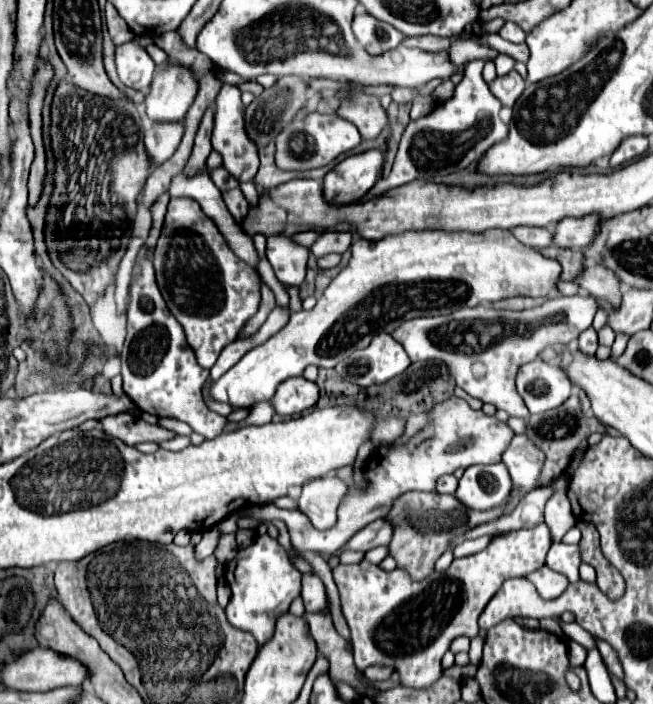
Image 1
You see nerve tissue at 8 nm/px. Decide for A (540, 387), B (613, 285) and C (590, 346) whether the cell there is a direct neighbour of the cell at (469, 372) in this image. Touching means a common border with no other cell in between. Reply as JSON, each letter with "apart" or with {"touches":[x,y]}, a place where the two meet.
{"A":{"touches":[516,385]},"B":{"touches":[589,294]},"C":{"touches":[581,333]}}

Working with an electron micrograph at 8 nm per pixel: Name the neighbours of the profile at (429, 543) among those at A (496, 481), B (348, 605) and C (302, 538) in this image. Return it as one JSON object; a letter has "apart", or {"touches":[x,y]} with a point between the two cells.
{"A":{"touches":[472,508]},"B":{"touches":[411,577]},"C":{"touches":[403,494]}}

